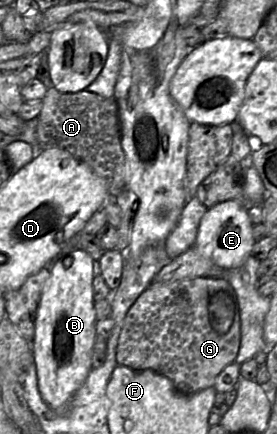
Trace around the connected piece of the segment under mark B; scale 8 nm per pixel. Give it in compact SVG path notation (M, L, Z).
M76 250L53 264L40 299L35 320L35 334L31 341L32 353L40 394L43 400L54 409L63 407L71 399L92 370L91 353L96 338L95 323L97 320L93 279L97 273L97 261L87 252Z

